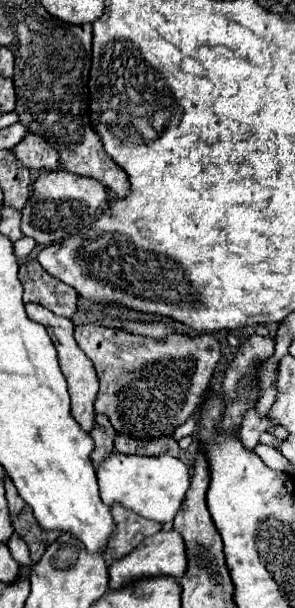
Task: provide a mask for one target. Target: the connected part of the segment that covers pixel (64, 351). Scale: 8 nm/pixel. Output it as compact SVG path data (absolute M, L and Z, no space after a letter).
M28 302L26 304L26 314L30 320L34 322L40 322L42 326L46 326L56 350L58 350L58 360L60 360L60 368L62 368L62 374L68 382L68 392L70 392L70 400L72 400L72 416L74 420L82 426L84 432L92 432L94 424L96 424L96 412L94 412L94 400L96 400L96 394L98 394L98 378L96 378L96 372L94 372L94 366L92 362L86 358L86 354L78 348L72 332L74 332L74 324L68 320L68 318L60 318L52 312L48 312L46 308L42 308L40 304L34 304L34 302Z

